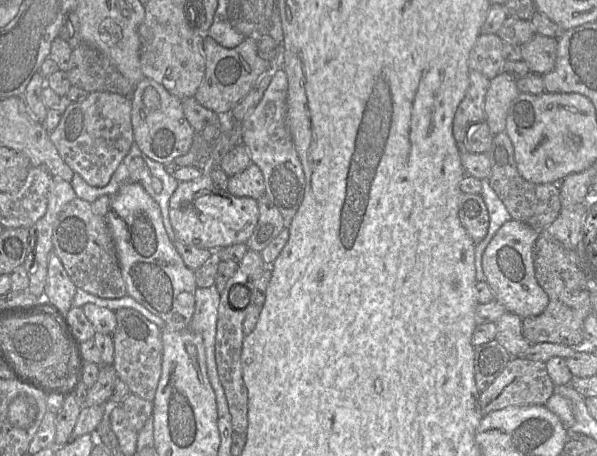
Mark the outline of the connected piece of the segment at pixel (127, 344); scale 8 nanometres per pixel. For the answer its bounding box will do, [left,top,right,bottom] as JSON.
[113,308,162,402]

